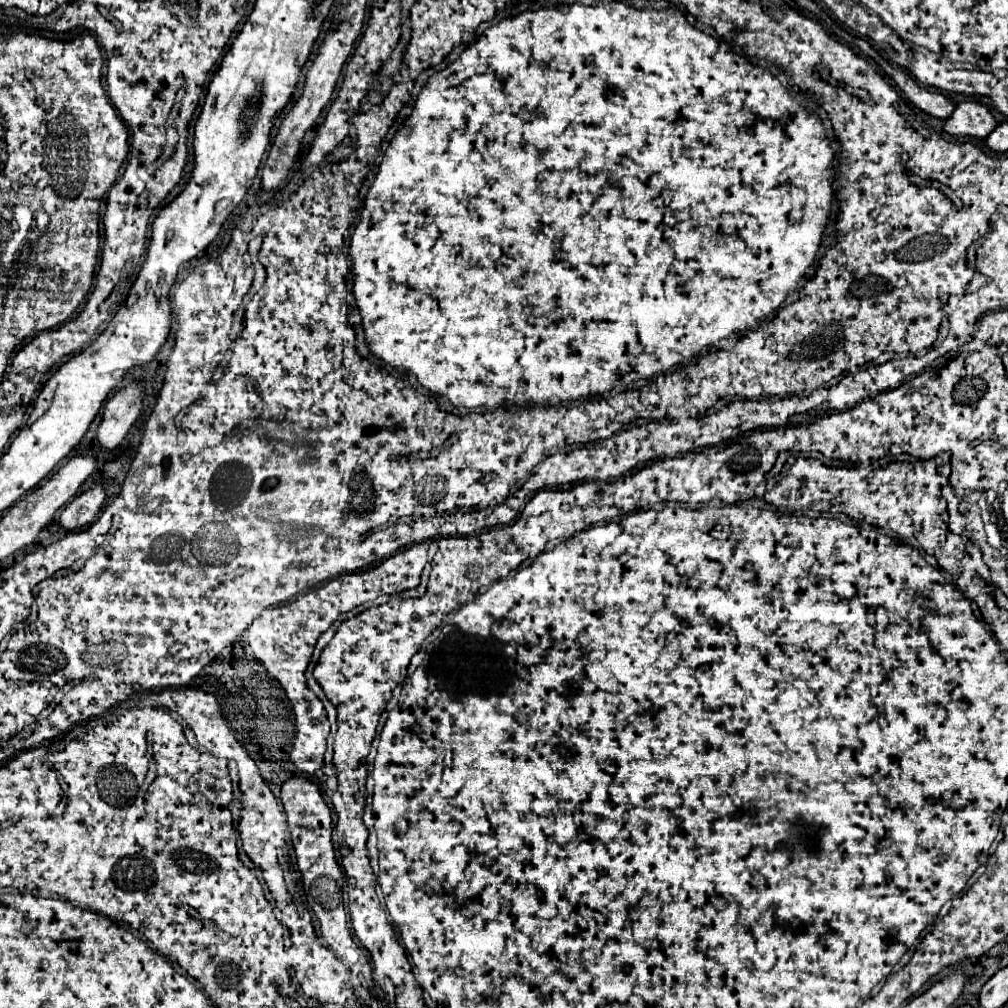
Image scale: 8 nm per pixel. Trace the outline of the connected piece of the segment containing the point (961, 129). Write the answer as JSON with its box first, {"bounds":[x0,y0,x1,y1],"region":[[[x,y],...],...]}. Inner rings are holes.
{"bounds":[943,102,995,140],"region":[[[961,102],[951,114],[951,118],[945,122],[943,130],[955,138],[985,140],[995,130],[995,126],[995,118],[983,104]]]}

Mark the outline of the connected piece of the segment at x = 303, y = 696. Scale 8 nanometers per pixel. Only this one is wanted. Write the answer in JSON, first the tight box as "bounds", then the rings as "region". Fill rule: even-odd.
{"bounds":[285,672,331,776],"region":[[[297,672],[297,680],[291,684],[285,684],[285,694],[293,706],[295,714],[295,744],[289,754],[289,760],[305,774],[315,776],[315,772],[325,764],[325,752],[327,752],[327,736],[331,734],[331,724],[327,720],[327,712],[323,708],[323,702],[315,696],[315,692],[309,688],[305,674]],[[303,676],[303,678],[301,678]]]}

